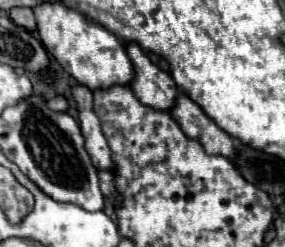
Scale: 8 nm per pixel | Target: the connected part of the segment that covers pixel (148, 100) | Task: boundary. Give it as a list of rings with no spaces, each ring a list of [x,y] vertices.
[[[129,42],[125,44],[125,52],[133,64],[133,80],[131,90],[135,96],[145,104],[153,106],[157,110],[169,110],[175,102],[175,96],[179,94],[171,74],[163,72],[159,66],[155,66],[147,54],[139,48],[139,44]]]

